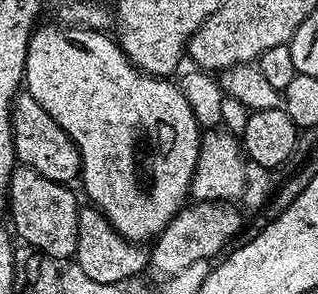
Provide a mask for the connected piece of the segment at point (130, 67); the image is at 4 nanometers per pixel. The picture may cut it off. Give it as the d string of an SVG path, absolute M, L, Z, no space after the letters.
M41 24L34 29L33 35L29 38L29 51L25 61L24 89L31 96L35 96L35 100L39 100L39 104L43 104L47 116L51 116L51 120L55 120L55 124L59 124L59 128L63 128L63 132L67 132L67 136L71 136L71 140L77 145L77 151L81 157L79 182L85 185L85 194L89 197L86 199L96 206L102 216L129 242L148 243L150 240L156 239L157 235L163 233L190 197L193 175L196 174L197 164L201 160L203 128L195 120L195 112L191 112L191 104L187 104L180 85L176 81L169 78L155 78L153 75L145 74L142 70L137 69L121 50L120 45L108 33L100 30L65 26L44 26L44 24Z

